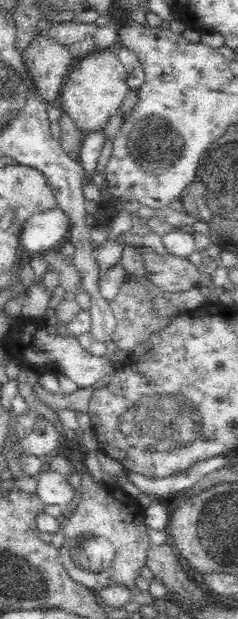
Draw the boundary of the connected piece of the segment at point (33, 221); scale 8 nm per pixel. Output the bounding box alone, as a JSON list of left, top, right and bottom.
[18,207,70,257]

